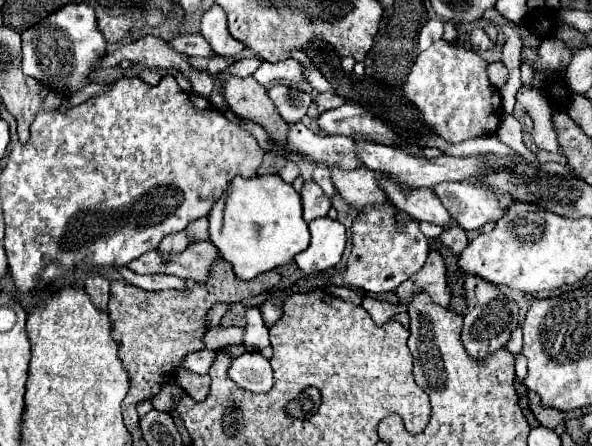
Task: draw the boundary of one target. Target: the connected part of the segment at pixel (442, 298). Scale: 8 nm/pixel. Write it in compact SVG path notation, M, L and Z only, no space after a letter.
M432 252L428 256L426 264L410 280L406 280L396 290L396 294L398 294L400 302L406 302L412 296L412 292L418 292L418 290L426 290L432 296L432 300L440 306L450 304L452 292L450 292L450 286L446 280L446 264L438 252Z

